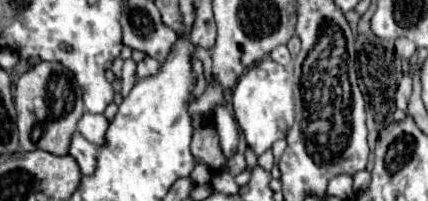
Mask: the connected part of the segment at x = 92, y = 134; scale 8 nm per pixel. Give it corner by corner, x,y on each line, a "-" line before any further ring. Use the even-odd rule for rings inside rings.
84,113
80,123
78,123
78,131
96,147
106,143
106,129
108,129
108,121
104,115
94,115
94,113

